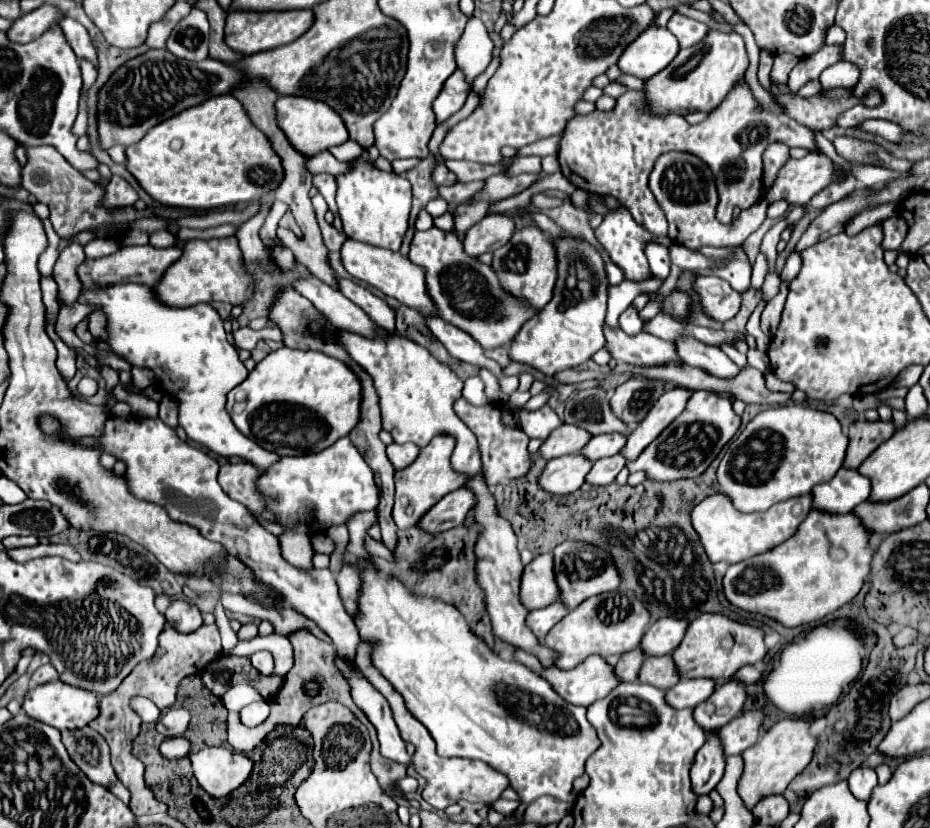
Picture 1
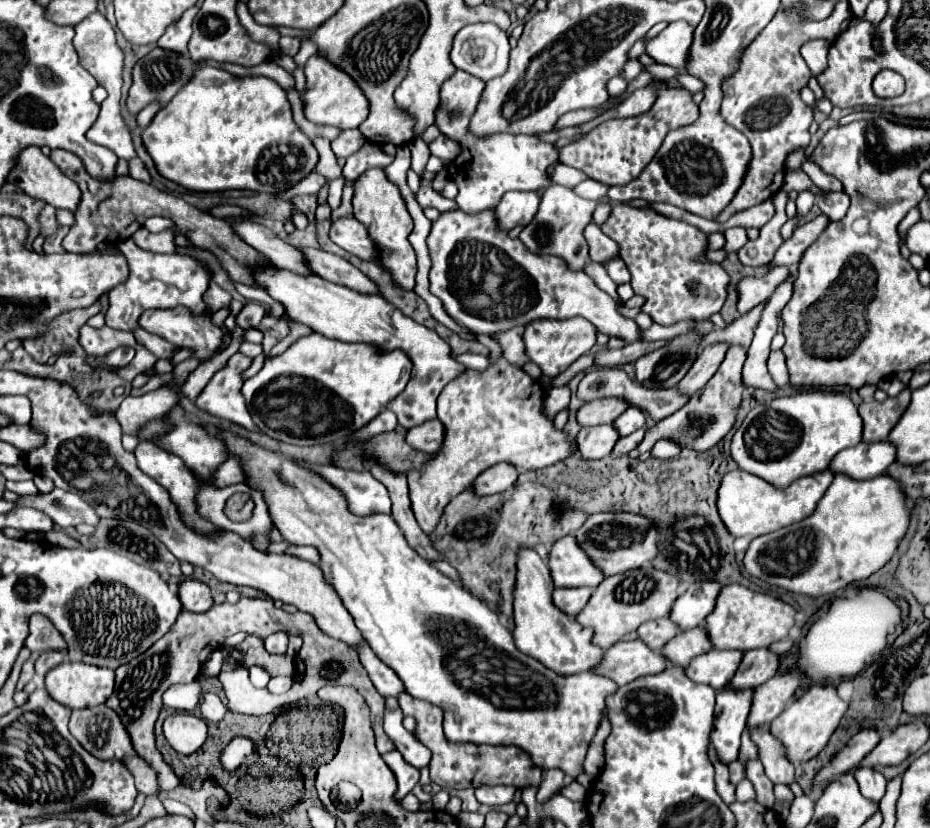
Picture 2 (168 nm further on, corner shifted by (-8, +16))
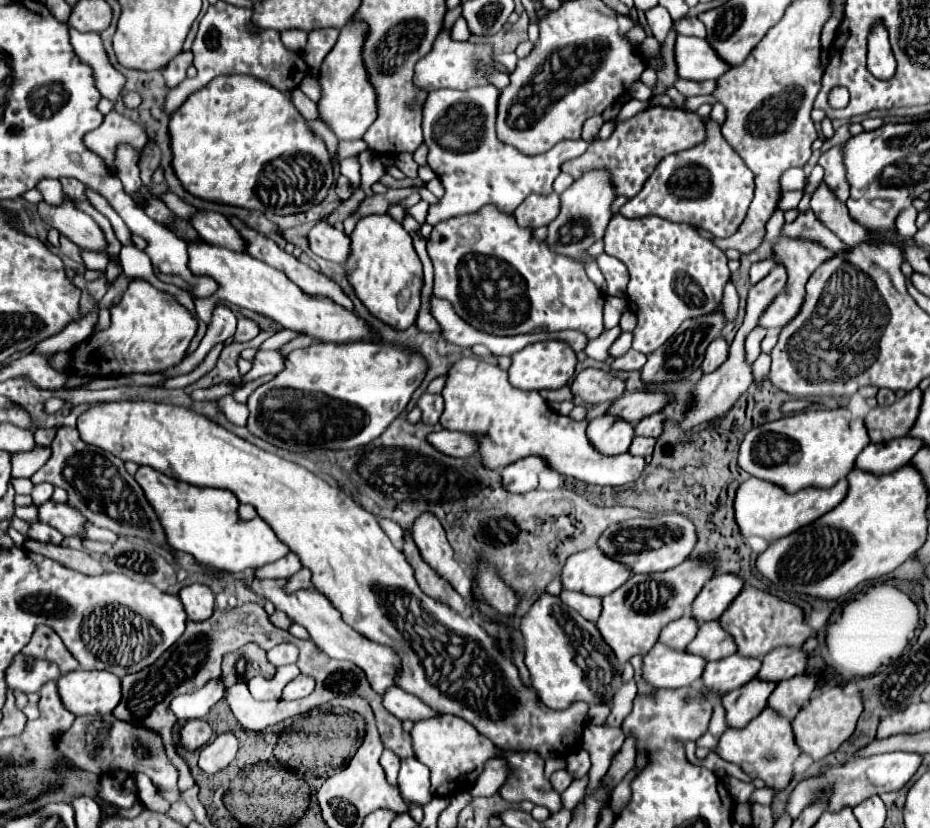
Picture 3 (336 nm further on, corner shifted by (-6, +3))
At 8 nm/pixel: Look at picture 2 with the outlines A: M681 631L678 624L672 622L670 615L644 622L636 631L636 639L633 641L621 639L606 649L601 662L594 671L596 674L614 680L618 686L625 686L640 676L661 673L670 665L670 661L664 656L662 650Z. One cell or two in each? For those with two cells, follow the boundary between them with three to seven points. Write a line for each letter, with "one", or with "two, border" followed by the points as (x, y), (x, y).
A: two, border (637, 637), (642, 639), (651, 648), (661, 652)

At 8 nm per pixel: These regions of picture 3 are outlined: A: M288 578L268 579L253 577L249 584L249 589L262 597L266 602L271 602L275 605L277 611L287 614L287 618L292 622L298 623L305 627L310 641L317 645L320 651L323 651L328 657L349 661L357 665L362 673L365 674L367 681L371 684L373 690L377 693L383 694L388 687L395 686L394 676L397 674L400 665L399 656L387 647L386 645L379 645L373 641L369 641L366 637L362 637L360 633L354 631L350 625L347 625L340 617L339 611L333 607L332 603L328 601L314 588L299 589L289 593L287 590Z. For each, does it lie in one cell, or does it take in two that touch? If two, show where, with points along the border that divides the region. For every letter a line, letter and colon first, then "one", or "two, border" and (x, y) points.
A: one

